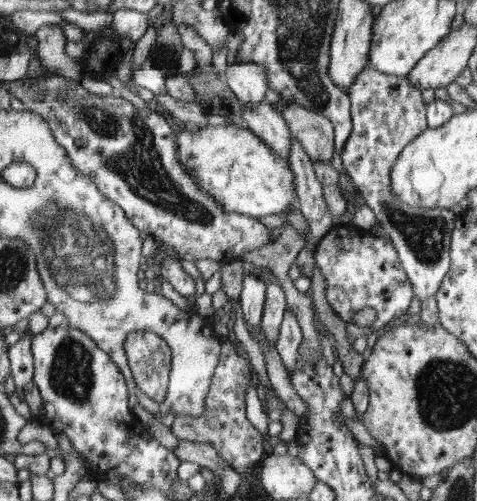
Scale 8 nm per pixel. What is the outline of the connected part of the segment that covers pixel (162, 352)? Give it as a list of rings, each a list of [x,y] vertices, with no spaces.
[[[137,332],[124,344],[137,387],[163,403],[169,391],[172,349],[157,333]]]

